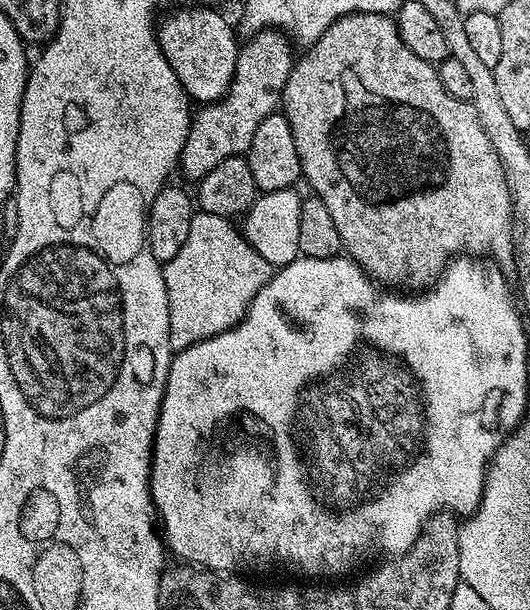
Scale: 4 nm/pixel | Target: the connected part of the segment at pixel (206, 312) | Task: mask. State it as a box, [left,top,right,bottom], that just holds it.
[163,212,274,351]

